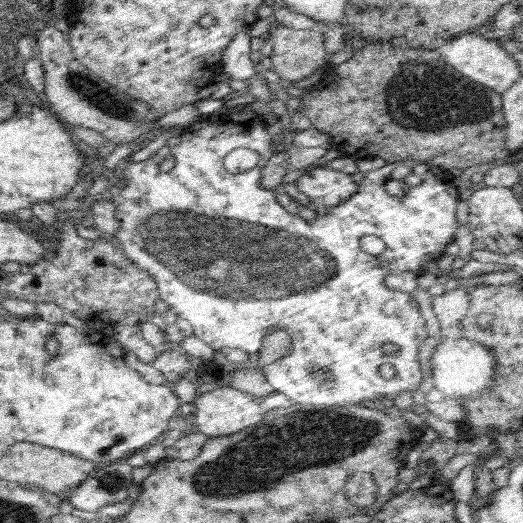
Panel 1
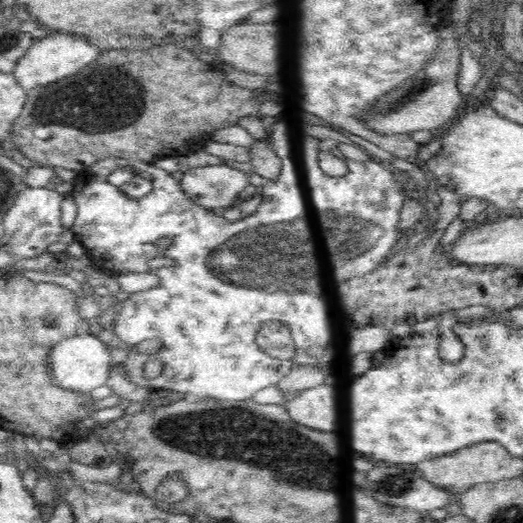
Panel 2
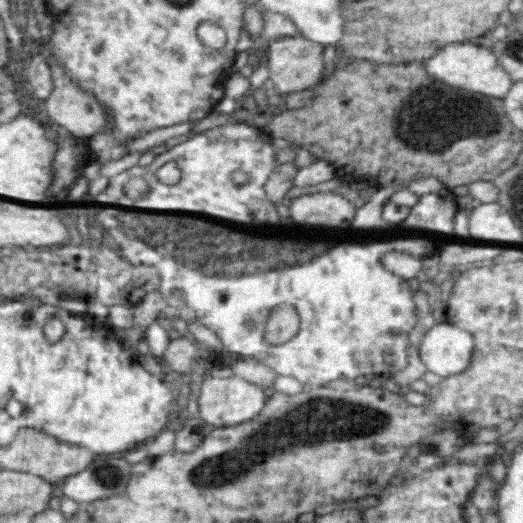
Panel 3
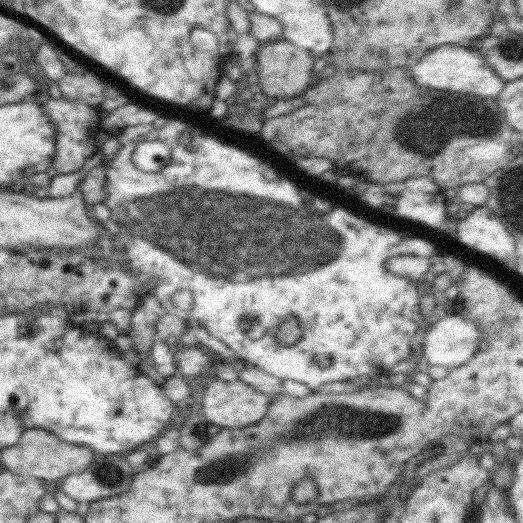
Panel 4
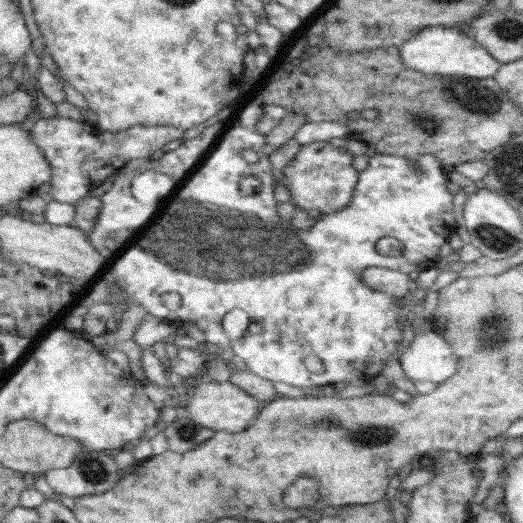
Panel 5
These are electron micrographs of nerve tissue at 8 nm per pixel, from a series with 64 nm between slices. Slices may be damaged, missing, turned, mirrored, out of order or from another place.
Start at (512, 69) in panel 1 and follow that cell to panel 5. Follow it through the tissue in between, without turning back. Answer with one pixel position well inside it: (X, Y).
(441, 51)

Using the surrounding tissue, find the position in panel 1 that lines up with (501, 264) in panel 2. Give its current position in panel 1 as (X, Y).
(8, 262)

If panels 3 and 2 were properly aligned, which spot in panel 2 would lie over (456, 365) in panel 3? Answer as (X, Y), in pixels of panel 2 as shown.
(77, 377)

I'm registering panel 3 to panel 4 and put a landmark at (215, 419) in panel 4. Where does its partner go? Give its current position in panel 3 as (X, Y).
(211, 419)

